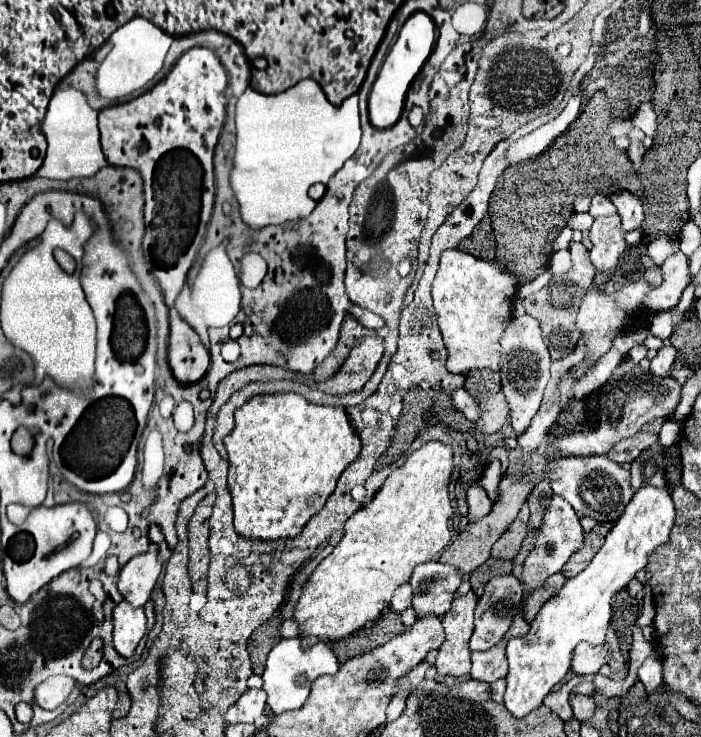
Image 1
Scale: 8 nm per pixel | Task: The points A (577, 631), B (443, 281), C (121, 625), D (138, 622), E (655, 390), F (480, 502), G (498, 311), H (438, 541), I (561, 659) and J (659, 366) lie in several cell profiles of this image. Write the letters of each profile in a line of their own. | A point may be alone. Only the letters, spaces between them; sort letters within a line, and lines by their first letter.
A I
B G
C D
E
F
H
J

